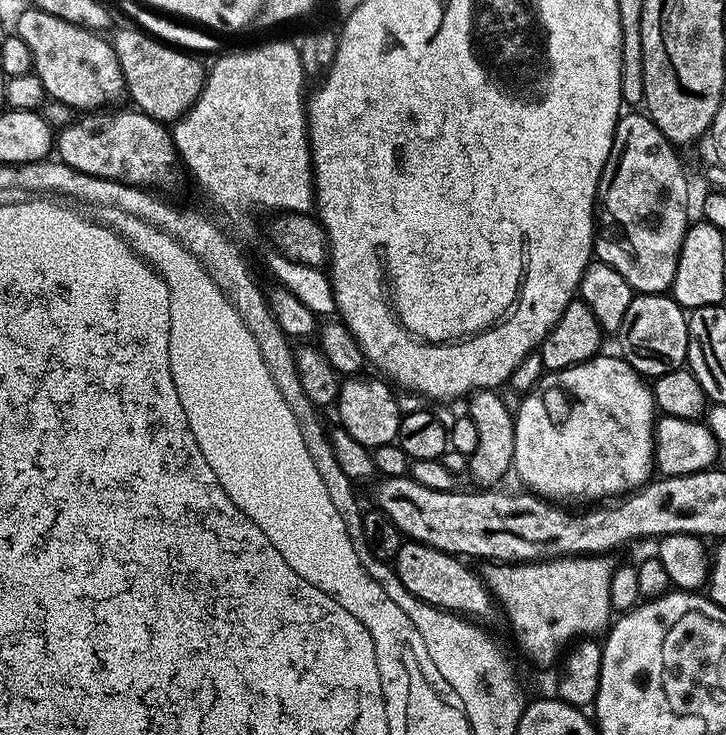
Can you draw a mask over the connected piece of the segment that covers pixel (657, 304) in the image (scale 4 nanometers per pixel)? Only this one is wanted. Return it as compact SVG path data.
M637 295L618 334L618 340L624 347L623 359L645 378L659 378L671 372L681 371L688 363L688 317L689 313L681 308L671 295Z

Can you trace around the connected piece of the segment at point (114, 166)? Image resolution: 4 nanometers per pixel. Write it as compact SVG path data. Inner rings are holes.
M116 110L85 115L81 124L72 124L64 133L60 132L54 149L59 163L87 176L113 180L132 188L160 190L156 188L174 183L178 153L169 129L139 110L112 111Z

